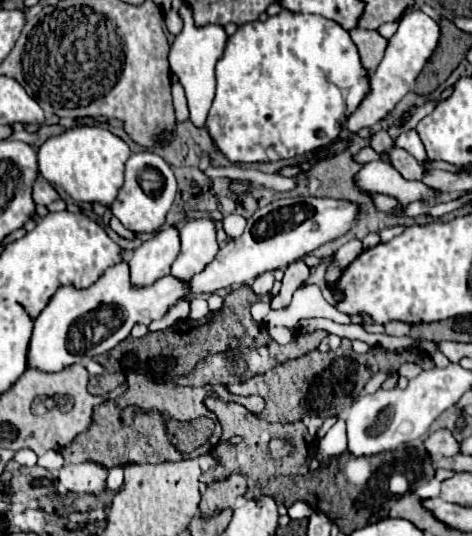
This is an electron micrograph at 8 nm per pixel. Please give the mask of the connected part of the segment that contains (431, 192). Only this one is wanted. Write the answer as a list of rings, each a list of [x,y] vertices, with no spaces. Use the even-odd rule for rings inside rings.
[[[382,161],[366,163],[356,175],[354,185],[360,191],[383,193],[404,201],[404,207],[412,201],[432,201],[438,197],[438,191],[428,187],[422,181],[404,179],[392,165]]]

